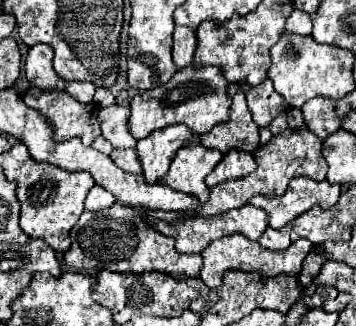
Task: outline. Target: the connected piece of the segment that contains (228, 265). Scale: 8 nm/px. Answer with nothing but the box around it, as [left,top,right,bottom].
[200,235,312,287]

